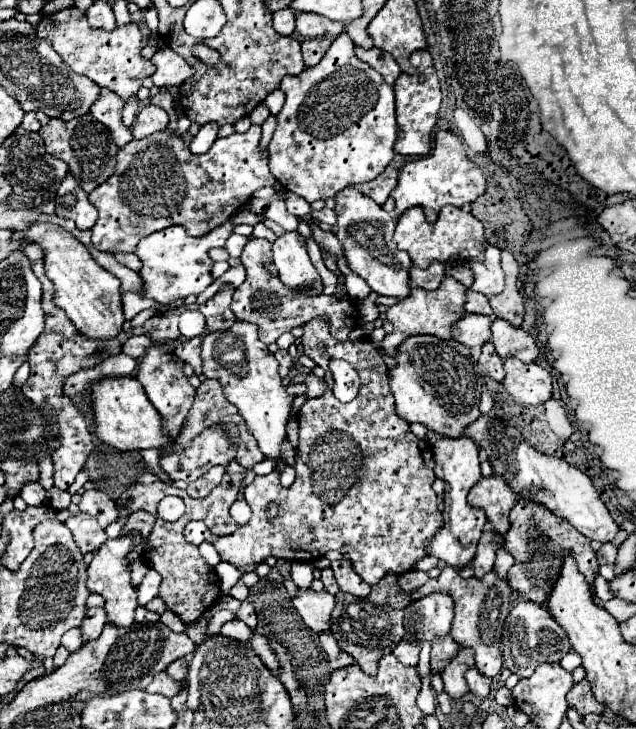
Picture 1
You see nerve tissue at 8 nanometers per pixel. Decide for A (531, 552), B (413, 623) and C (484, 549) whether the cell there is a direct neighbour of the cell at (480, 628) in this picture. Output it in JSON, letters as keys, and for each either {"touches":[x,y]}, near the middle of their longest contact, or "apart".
{"A":{"touches":[509,585]},"B":{"touches":[452,603]},"C":{"touches":[484,575]}}

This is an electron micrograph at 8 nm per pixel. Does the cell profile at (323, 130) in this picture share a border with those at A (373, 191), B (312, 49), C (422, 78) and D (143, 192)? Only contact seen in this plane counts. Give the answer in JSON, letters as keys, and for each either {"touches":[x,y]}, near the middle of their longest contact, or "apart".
{"A":{"touches":[378,175]},"B":{"touches":[321,57]},"C":{"touches":[395,120]},"D":{"touches":[269,165]}}

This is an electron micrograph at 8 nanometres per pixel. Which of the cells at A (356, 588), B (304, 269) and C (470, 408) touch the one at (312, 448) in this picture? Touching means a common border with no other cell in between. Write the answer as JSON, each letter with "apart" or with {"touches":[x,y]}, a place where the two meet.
{"A":{"touches":[358,573]},"B":"apart","C":{"touches":[394,400]}}

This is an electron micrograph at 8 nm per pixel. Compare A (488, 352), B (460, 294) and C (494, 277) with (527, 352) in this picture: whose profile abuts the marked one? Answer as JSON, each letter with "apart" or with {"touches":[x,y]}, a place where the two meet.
{"A":{"touches":[496,351]},"B":"apart","C":"apart"}

